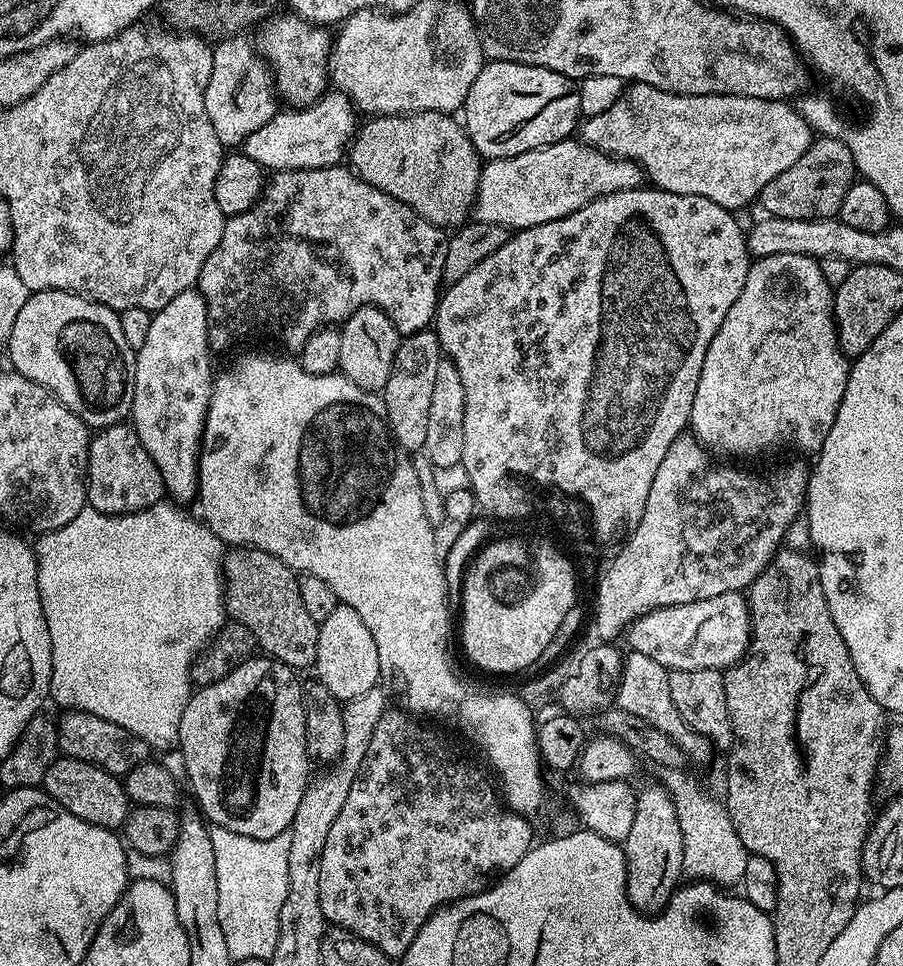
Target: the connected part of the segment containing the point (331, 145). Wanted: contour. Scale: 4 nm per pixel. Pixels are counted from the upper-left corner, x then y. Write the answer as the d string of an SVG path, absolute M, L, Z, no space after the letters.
M328 90L307 108L289 107L275 112L266 126L258 126L254 134L244 139L242 152L261 170L272 168L273 173L299 168L331 168L339 165L343 156L345 159L346 149L358 131L356 116L357 109L346 93Z

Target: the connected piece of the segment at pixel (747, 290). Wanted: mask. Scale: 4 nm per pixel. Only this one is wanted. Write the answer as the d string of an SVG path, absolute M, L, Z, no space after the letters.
M770 254L753 259L748 266L746 274L746 286L742 286L742 294L738 294L738 302L730 306L730 314L722 318L722 326L718 326L718 334L710 342L706 350L706 358L702 362L702 374L698 378L698 390L692 407L690 421L691 431L697 440L709 449L717 448L720 452L733 452L736 456L752 456L755 452L764 452L775 444L797 444L800 448L812 448L819 450L826 442L826 434L834 426L834 418L838 406L842 402L842 394L846 394L846 382L848 381L849 357L844 355L838 342L836 333L836 314L832 311L834 299L833 285L822 274L820 260L814 256L802 254Z

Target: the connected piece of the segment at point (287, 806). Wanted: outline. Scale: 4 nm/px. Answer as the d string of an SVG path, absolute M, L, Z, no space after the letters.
M249 658L236 665L223 678L212 684L197 687L188 697L188 705L182 714L180 723L180 742L178 752L184 755L184 768L188 771L188 780L192 783L192 792L196 795L199 811L215 827L234 830L234 834L246 834L250 838L274 838L278 834L289 831L294 822L294 814L298 814L298 802L302 802L302 794L308 788L310 757L306 746L306 714L304 713L304 690L301 681L296 681L297 673L275 658L256 660Z

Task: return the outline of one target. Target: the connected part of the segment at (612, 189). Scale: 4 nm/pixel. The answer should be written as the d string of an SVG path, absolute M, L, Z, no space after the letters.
M580 138L559 140L550 146L542 146L538 150L530 150L526 154L518 154L501 160L488 160L480 169L480 181L476 191L474 216L482 224L500 224L509 230L533 228L542 222L554 222L558 218L566 218L574 214L582 206L602 198L606 194L614 194L622 190L639 188L646 177L634 161L619 156L610 156Z

